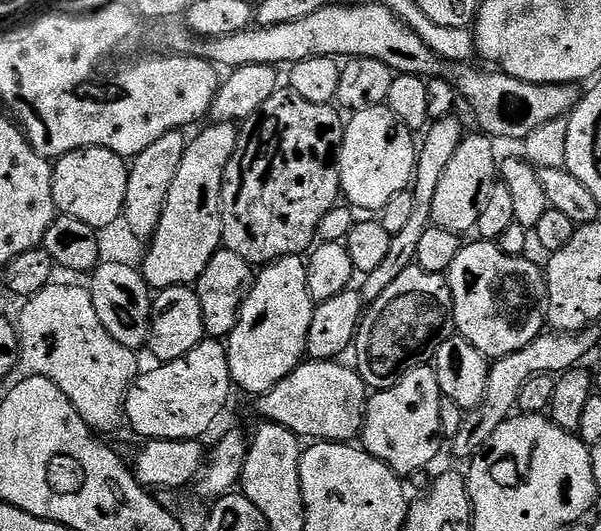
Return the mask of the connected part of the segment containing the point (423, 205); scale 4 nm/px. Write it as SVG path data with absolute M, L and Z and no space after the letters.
M457 116L436 119L424 131L425 143L422 141L417 155L417 172L413 179L411 187L415 208L411 211L411 217L408 224L393 235L391 240L391 249L383 263L379 264L375 271L367 274L360 285L361 297L367 304L377 300L379 296L387 290L392 281L406 270L407 267L414 265L417 258L419 243L423 237L423 232L431 225L431 204L435 200L435 192L439 185L439 180L443 177L443 172L447 169L447 164L451 164L451 156L455 156L455 150L467 136L467 129L463 123L457 119Z

